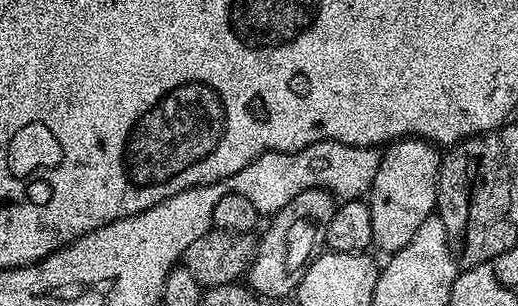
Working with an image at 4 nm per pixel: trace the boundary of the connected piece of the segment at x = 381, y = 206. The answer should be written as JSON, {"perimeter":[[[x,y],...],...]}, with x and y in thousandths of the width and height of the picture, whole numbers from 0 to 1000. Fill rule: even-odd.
{"perimeter":[[[801,448],[766,454],[739,484],[730,565],[722,565],[707,660],[722,722],[720,797],[728,810],[734,804],[741,827],[763,827],[792,801],[815,722],[842,690],[842,608],[851,516],[851,497],[836,471]]]}

